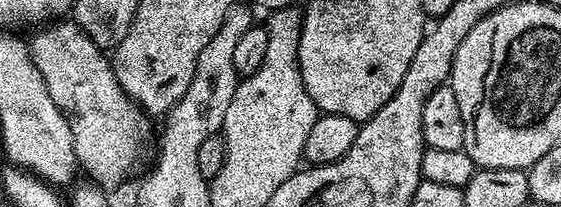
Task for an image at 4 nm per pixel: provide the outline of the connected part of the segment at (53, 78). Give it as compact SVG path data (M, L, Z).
M53 21L42 26L28 40L29 58L39 69L43 81L47 85L47 93L51 93L51 101L59 105L65 115L67 125L71 125L71 137L75 157L82 172L86 171L88 178L102 188L109 189L112 183L121 183L137 167L141 154L145 151L145 142L149 139L150 116L142 111L141 106L132 99L119 85L113 72L110 56L102 48L87 37L80 27L72 21Z

